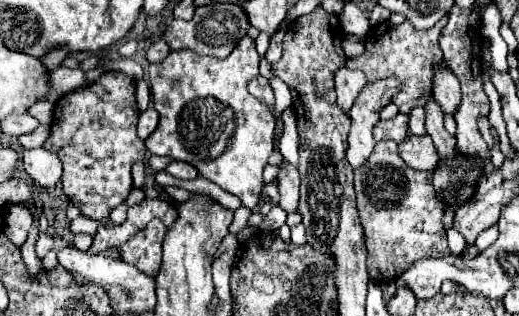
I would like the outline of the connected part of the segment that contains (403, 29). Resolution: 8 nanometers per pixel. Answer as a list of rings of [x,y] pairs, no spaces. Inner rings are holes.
[[[447,16],[443,20],[439,20],[429,30],[417,30],[409,22],[403,22],[403,24],[397,24],[397,26],[391,24],[391,22],[381,22],[367,32],[365,52],[361,56],[349,58],[345,66],[363,70],[369,82],[375,82],[377,78],[389,78],[389,76],[399,78],[403,90],[401,90],[401,94],[397,94],[397,98],[393,98],[393,104],[401,112],[407,114],[411,108],[423,106],[425,98],[429,98],[429,94],[431,94],[433,64],[443,60],[443,54],[441,54],[441,48],[439,48],[439,36],[441,36],[441,30],[443,30],[445,22],[447,22]]]

